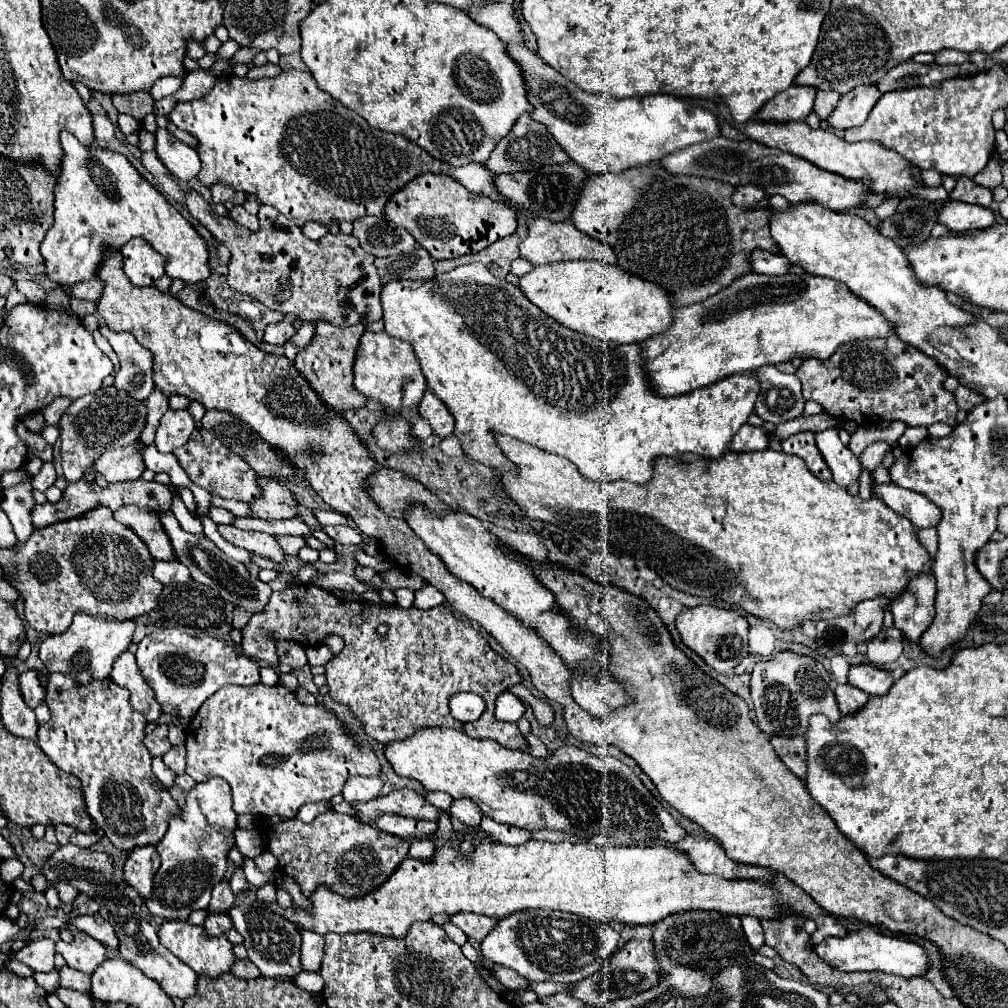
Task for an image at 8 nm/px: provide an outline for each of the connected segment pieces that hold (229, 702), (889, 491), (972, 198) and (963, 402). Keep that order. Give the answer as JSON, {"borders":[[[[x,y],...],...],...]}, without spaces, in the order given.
{"borders":[[[[259,683],[253,687],[223,687],[201,705],[185,733],[187,775],[195,781],[205,781],[207,775],[223,777],[231,785],[233,811],[237,815],[281,815],[291,819],[305,803],[331,801],[333,795],[341,793],[345,779],[353,775],[379,777],[381,773],[381,763],[373,747],[355,737],[333,709],[327,705],[303,705],[295,699],[293,691],[283,685],[267,687]]],[[[893,483],[877,485],[875,493],[883,499],[883,503],[887,507],[891,507],[895,513],[903,515],[905,519],[909,519],[919,529],[935,527],[941,521],[941,509],[937,509],[937,505],[931,503],[925,495],[907,491]]],[[[957,177],[955,189],[949,193],[951,201],[965,201],[965,203],[975,203],[981,207],[991,207],[993,195],[987,187],[977,185],[973,179],[967,177]]],[[[963,385],[957,387],[955,399],[957,399],[957,407],[963,409],[963,411],[971,411],[975,405],[979,405],[979,403],[985,401],[985,397],[981,397],[979,393],[973,393],[971,389],[967,389],[967,387],[963,387]]]]}

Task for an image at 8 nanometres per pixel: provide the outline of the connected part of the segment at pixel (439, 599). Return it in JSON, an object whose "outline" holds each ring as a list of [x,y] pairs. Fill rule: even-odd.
{"outline":[[[423,585],[419,591],[415,591],[415,607],[419,609],[433,609],[443,603],[445,603],[445,595],[431,585]]]}

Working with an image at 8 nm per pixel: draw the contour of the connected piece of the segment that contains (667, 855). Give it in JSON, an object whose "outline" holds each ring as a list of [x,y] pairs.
{"outline":[[[442,811],[439,815],[438,820],[438,830],[442,832],[437,832],[437,839],[442,844],[441,847],[435,849],[435,855],[431,861],[419,861],[419,859],[405,859],[395,871],[393,871],[393,877],[389,877],[389,881],[385,881],[385,885],[381,885],[381,889],[375,889],[373,893],[367,893],[365,897],[341,897],[339,893],[333,893],[329,887],[325,885],[319,885],[307,899],[313,903],[311,911],[305,911],[303,907],[289,907],[289,909],[283,909],[277,901],[273,901],[269,907],[271,911],[275,913],[287,913],[287,919],[295,919],[295,925],[301,927],[301,929],[311,929],[311,931],[317,931],[319,935],[327,935],[327,933],[357,933],[357,931],[369,931],[369,933],[381,933],[381,935],[395,935],[395,937],[403,937],[413,923],[417,921],[431,921],[433,915],[453,915],[453,913],[461,913],[461,911],[471,911],[471,913],[477,913],[477,915],[487,915],[487,917],[497,917],[497,919],[503,919],[515,911],[523,911],[523,909],[557,909],[557,911],[567,911],[567,913],[575,913],[575,915],[583,915],[583,917],[589,917],[593,921],[601,921],[601,923],[621,923],[621,925],[655,925],[657,921],[663,921],[665,917],[673,915],[673,913],[683,913],[683,911],[689,911],[689,909],[699,909],[699,911],[719,911],[719,913],[729,913],[729,915],[749,915],[749,917],[757,917],[757,919],[781,919],[781,915],[795,915],[795,917],[803,917],[803,919],[813,919],[817,923],[817,931],[811,935],[811,941],[817,945],[823,935],[829,935],[823,933],[825,931],[825,923],[823,923],[823,911],[817,909],[817,903],[805,893],[801,891],[797,885],[789,883],[785,879],[785,875],[779,875],[775,873],[773,869],[769,869],[771,873],[771,879],[769,881],[763,881],[763,879],[725,879],[725,877],[717,877],[717,875],[705,875],[705,873],[699,873],[695,869],[695,865],[689,861],[689,855],[687,853],[679,853],[679,849],[669,849],[669,847],[613,847],[613,845],[601,845],[601,847],[595,847],[595,845],[589,845],[589,843],[569,843],[569,841],[561,841],[561,843],[551,843],[551,841],[537,841],[537,839],[531,839],[523,845],[517,845],[517,847],[511,847],[511,845],[505,845],[505,843],[499,843],[499,841],[493,841],[493,839],[481,839],[475,849],[473,849],[473,857],[469,857],[469,861],[465,861],[465,857],[457,857],[457,845],[461,845],[461,839],[455,837],[453,833],[453,827],[449,818],[449,814]]]}

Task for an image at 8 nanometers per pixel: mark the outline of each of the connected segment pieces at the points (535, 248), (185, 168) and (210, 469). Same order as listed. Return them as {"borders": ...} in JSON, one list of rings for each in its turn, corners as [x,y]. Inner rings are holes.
{"borders":[[[[535,219],[529,225],[527,237],[519,245],[521,257],[531,261],[533,265],[541,263],[555,263],[555,261],[579,261],[579,259],[601,259],[607,263],[615,263],[615,253],[601,241],[581,233],[573,223],[569,221],[547,221],[547,219]]],[[[167,129],[155,131],[157,145],[155,151],[163,159],[165,167],[179,179],[179,181],[191,181],[201,171],[201,159],[197,157],[197,151],[189,145],[175,139]]],[[[197,427],[191,433],[189,441],[183,447],[175,449],[173,453],[177,455],[181,467],[187,471],[189,479],[199,487],[207,489],[211,495],[217,495],[223,499],[237,499],[243,503],[253,503],[257,501],[257,497],[261,497],[257,473],[241,457],[237,457],[237,453],[229,451],[213,431]]]]}

